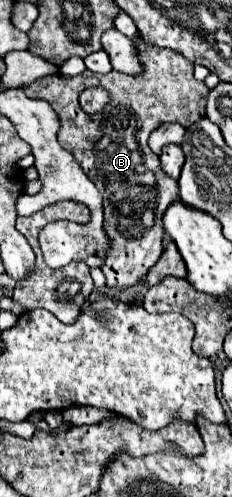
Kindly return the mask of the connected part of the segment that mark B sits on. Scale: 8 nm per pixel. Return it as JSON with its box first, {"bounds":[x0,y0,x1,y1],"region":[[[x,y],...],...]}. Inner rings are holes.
{"bounds":[23,37,209,291],"region":[[[137,37],[137,41],[139,41],[137,53],[139,53],[139,59],[145,67],[145,71],[137,77],[129,77],[119,71],[111,71],[107,75],[83,71],[81,75],[75,75],[75,77],[65,77],[61,73],[55,73],[55,75],[41,77],[39,81],[23,87],[27,97],[43,99],[55,109],[55,113],[61,121],[61,127],[57,133],[61,147],[65,151],[69,151],[81,163],[81,169],[87,173],[87,177],[91,177],[91,181],[95,181],[95,187],[103,195],[105,231],[111,237],[113,245],[111,245],[101,269],[107,277],[107,287],[113,291],[127,291],[129,287],[139,283],[147,275],[147,271],[157,263],[157,259],[161,257],[161,253],[163,253],[163,213],[167,211],[167,207],[171,203],[175,203],[177,191],[179,191],[177,181],[171,179],[161,169],[159,157],[153,157],[153,151],[149,149],[147,139],[149,139],[151,131],[155,131],[161,123],[183,123],[185,127],[191,127],[197,119],[205,117],[205,103],[207,103],[207,95],[209,95],[209,89],[205,87],[205,83],[197,81],[193,77],[193,63],[187,61],[181,53],[177,53],[173,49],[153,47],[153,45],[145,43],[141,37]],[[95,85],[101,85],[109,91],[111,105],[107,105],[107,109],[103,109],[103,113],[87,115],[79,107],[77,97],[83,89],[95,87]]]}

